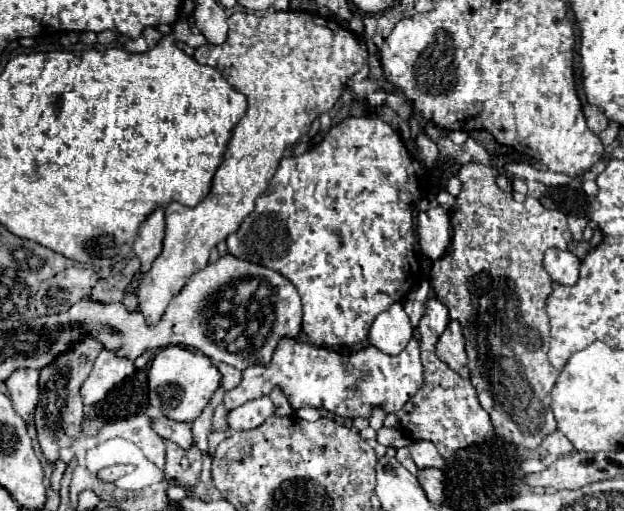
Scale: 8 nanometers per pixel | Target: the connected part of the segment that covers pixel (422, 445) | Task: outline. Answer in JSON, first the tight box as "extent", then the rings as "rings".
{"extent":[407,440,445,470],"rings":[[[415,440],[415,442],[411,442],[407,448],[409,448],[411,458],[413,458],[413,462],[417,464],[419,470],[423,470],[423,468],[445,468],[445,462],[443,462],[443,458],[439,456],[439,452],[437,452],[437,448],[433,446],[433,442]]]}

